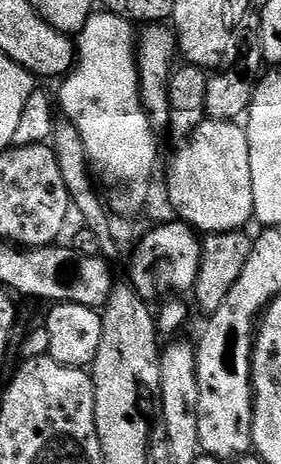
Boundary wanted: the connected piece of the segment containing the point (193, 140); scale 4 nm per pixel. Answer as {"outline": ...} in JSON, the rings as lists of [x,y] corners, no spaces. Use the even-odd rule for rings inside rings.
{"outline":[[[208,118],[178,147],[167,168],[167,200],[175,207],[176,217],[200,234],[246,229],[255,215],[246,127]]]}

